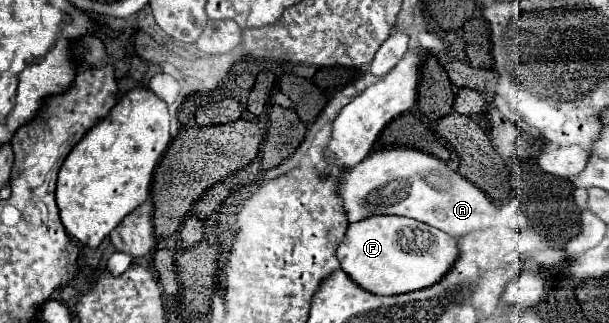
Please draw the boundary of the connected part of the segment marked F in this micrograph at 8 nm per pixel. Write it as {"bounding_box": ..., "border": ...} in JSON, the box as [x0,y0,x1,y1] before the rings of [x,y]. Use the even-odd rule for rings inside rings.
{"bounding_box":[336,215,460,295],"border":[[[376,215],[352,223],[344,241],[338,245],[336,255],[340,269],[364,291],[374,295],[402,295],[420,291],[422,287],[432,287],[438,279],[444,279],[456,263],[460,251],[458,239],[436,227],[408,217]]]}

